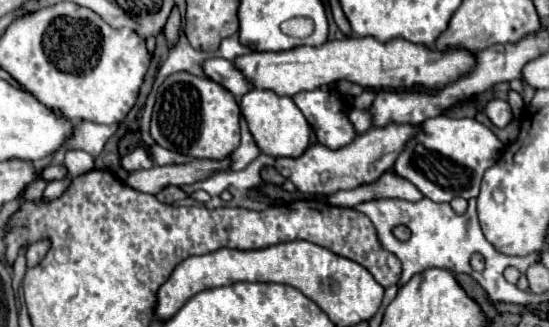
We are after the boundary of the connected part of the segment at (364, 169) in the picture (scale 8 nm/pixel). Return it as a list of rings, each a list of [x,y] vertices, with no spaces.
[[[388,125],[388,127],[374,127],[366,135],[356,137],[344,149],[328,149],[320,143],[308,147],[300,157],[290,159],[276,159],[274,167],[290,179],[298,191],[302,193],[318,193],[318,195],[332,195],[340,189],[354,189],[362,183],[376,181],[384,171],[392,169],[396,157],[404,149],[406,141],[414,137],[418,131],[416,125]]]

